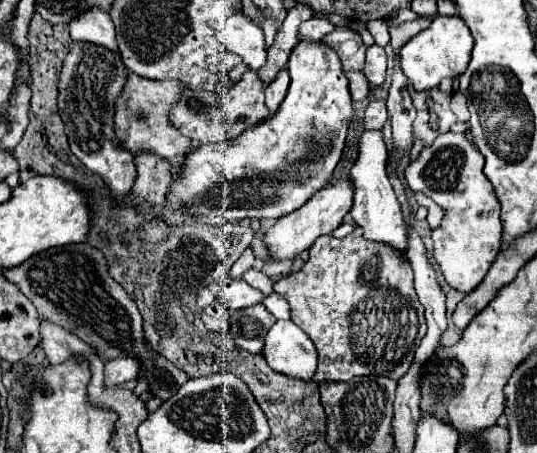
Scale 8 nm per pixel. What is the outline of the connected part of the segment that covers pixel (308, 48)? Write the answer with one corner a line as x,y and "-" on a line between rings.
301,40
291,52
287,72
291,76
291,86
279,112
255,128
249,128
235,140
197,146
193,152
185,154
179,168
171,170
165,206
179,200
191,216
225,218
229,222
239,222
243,218
277,220
295,208
301,208
319,188
327,184
337,162
341,160
347,128
353,120
353,100
347,88
347,76
339,64
337,52
319,40

